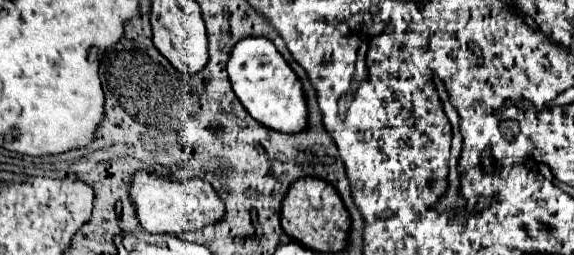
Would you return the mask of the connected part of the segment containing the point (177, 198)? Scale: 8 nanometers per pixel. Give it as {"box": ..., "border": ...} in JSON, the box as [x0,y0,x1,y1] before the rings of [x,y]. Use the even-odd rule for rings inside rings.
{"box":[131,171,225,233],"border":[[[139,171],[133,177],[131,185],[131,199],[137,207],[137,215],[141,221],[141,227],[149,233],[193,233],[201,231],[207,225],[219,223],[225,215],[225,205],[211,187],[211,183],[203,179],[191,179],[185,183],[179,181],[165,181],[163,177],[155,177],[147,171]]]}

